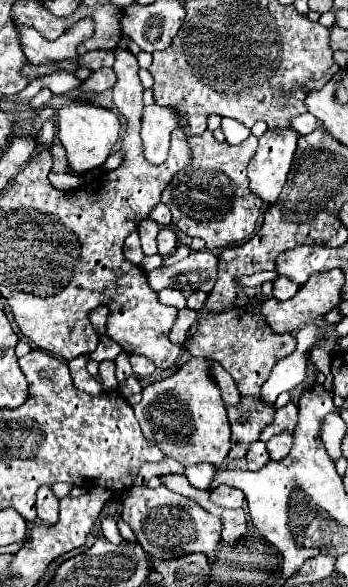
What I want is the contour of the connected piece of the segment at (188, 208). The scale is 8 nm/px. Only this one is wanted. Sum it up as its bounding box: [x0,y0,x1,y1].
[161,130,261,250]

